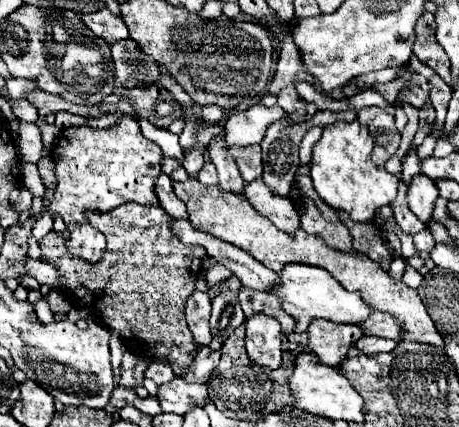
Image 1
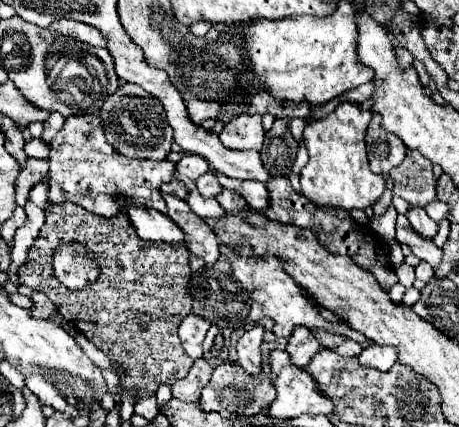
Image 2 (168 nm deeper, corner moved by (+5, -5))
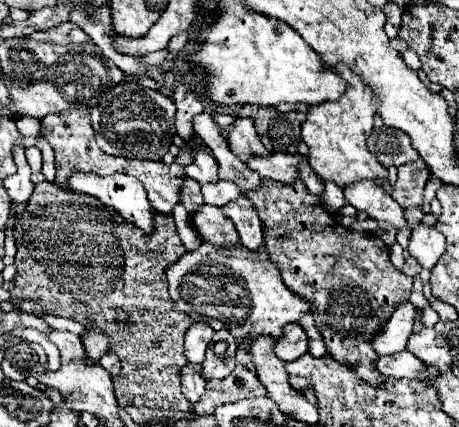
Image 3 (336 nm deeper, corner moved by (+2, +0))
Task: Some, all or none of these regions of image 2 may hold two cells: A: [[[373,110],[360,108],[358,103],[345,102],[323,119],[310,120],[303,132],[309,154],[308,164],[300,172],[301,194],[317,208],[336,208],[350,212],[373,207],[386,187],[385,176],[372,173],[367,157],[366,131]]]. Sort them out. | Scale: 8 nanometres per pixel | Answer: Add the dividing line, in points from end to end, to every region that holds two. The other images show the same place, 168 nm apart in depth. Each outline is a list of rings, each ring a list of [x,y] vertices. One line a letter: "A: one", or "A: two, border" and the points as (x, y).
A: one

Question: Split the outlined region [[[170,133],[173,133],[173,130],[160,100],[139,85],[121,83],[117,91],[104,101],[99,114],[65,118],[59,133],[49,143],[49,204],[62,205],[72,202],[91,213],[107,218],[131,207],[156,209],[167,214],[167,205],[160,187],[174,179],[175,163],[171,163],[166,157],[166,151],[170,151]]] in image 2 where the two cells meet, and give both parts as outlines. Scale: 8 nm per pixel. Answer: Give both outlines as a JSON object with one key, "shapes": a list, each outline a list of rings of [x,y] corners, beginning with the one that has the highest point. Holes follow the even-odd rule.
{"shapes":[[[[121,83],[117,91],[104,101],[100,108],[100,117],[104,118],[104,134],[117,153],[130,158],[167,159],[166,151],[170,151],[170,133],[172,127],[168,123],[164,106],[156,97],[133,83]]],[[[99,114],[65,118],[59,133],[50,142],[49,192],[51,205],[76,203],[96,215],[114,217],[131,207],[156,209],[167,214],[161,185],[173,181],[175,163],[168,159],[130,158],[117,153],[104,134],[104,118]]]]}

